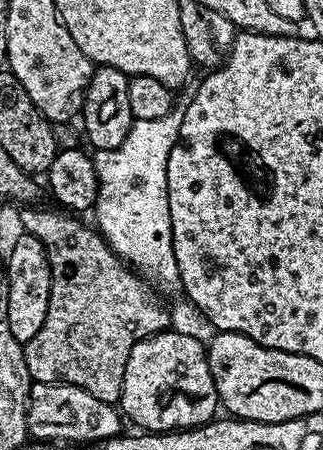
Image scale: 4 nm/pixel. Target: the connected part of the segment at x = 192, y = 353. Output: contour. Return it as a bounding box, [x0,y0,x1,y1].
[117,328,220,432]

